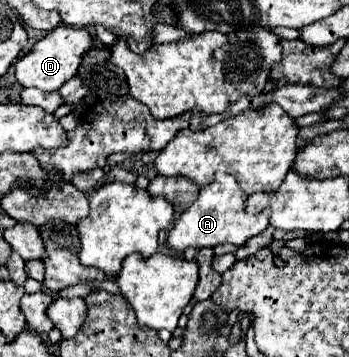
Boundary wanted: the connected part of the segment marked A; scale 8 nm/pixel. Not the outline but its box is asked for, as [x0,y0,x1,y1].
[168,173,270,253]

